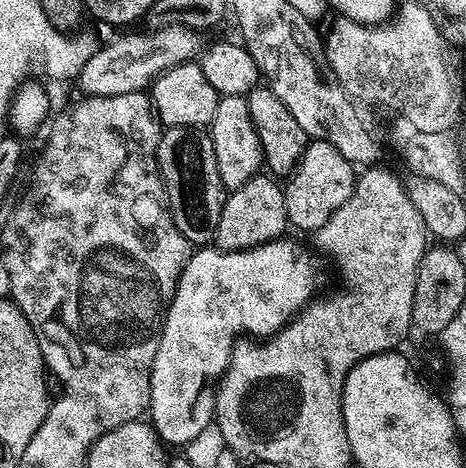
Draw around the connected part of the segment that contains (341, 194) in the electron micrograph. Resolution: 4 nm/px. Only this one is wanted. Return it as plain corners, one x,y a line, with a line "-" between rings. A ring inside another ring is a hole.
311,140
284,187
284,204
287,207
289,224
309,233
320,230
335,211
349,200
355,180
355,166
346,161
334,145
326,141

